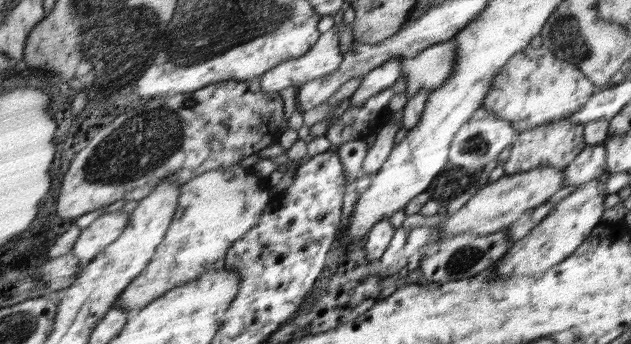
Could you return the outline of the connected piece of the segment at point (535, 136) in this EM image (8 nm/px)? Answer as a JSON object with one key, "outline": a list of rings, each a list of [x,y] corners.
{"outline":[[[568,119],[546,123],[529,131],[520,132],[512,143],[512,152],[508,160],[503,163],[505,175],[522,174],[525,171],[536,170],[542,167],[566,168],[572,159],[586,147],[582,141],[582,123],[570,124]]]}

